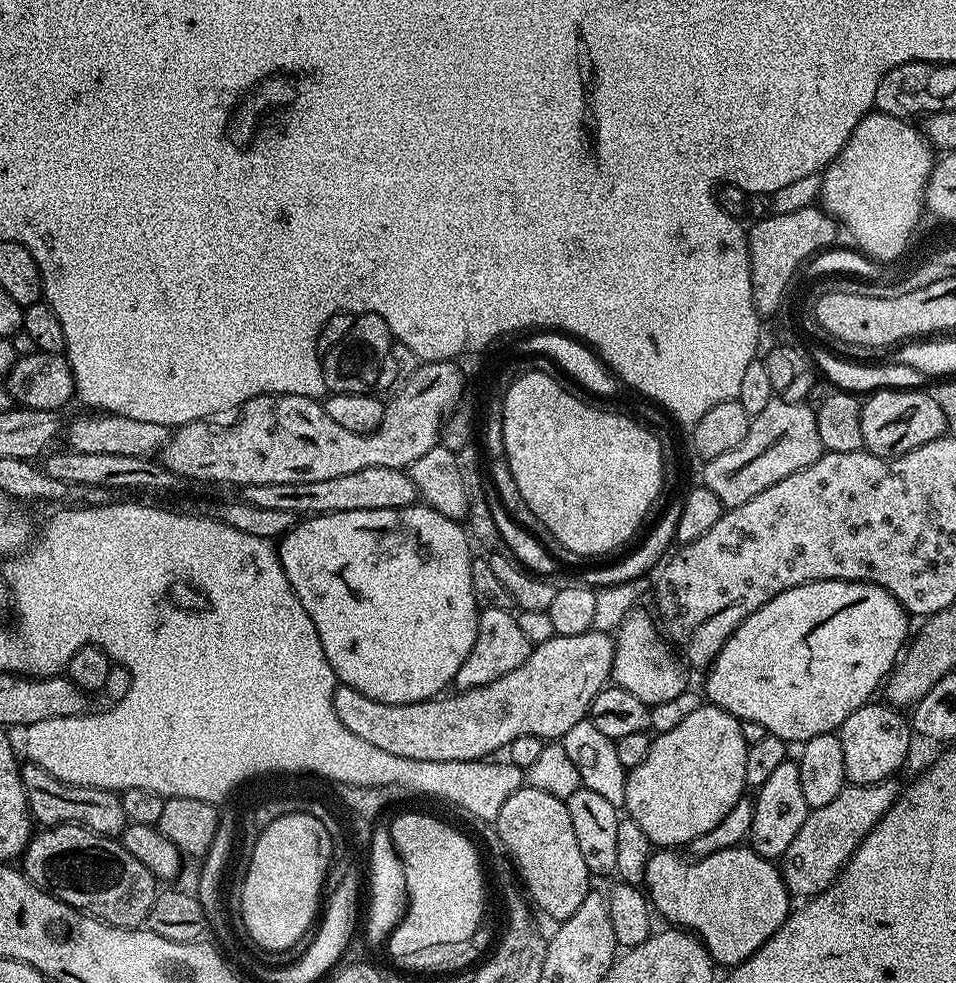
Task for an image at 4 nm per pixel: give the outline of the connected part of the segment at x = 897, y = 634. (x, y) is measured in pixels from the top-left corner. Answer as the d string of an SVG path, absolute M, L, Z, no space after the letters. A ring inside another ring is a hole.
M815 580L802 586L794 586L782 594L770 598L770 602L766 602L766 606L754 610L754 614L750 614L750 618L742 621L734 630L734 634L730 634L730 638L726 638L722 650L707 669L708 681L705 682L704 688L702 687L703 695L706 697L707 703L726 709L737 720L758 722L760 725L766 726L770 736L777 736L789 742L795 742L795 740L803 742L818 734L836 732L840 724L846 722L846 718L850 718L850 714L854 714L854 710L869 703L875 697L872 695L875 692L877 695L878 689L887 681L892 669L896 667L905 651L906 641L909 639L908 620L910 621L909 613L905 612L900 603L886 589L877 584L870 584L863 580Z

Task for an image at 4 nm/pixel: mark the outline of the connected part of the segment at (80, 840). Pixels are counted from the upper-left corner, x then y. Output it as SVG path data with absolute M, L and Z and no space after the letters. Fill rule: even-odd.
M53 824L37 831L29 840L22 857L22 871L37 888L52 893L72 908L112 924L116 928L139 928L148 919L150 906L156 900L158 881L155 876L124 848L119 839L111 836L99 836L89 828L77 824Z

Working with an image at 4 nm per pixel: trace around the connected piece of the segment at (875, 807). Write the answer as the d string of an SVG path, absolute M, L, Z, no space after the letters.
M891 779L867 786L848 784L834 802L809 811L806 822L802 822L802 830L798 830L794 842L790 842L782 857L785 886L793 897L811 898L831 886L872 827L892 809L893 802L902 791L901 785L896 783L895 779Z

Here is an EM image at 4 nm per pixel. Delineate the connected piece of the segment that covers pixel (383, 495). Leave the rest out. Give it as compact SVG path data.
M378 466L355 470L334 478L302 482L298 485L300 508L305 517L338 514L350 510L400 510L417 503L418 493L409 473L402 468Z

